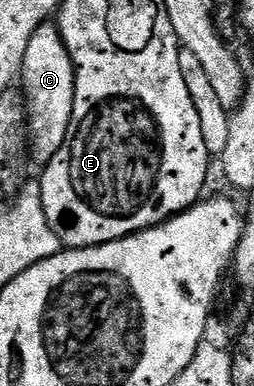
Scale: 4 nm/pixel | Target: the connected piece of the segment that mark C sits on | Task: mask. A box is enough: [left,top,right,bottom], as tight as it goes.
[21,22,75,169]

